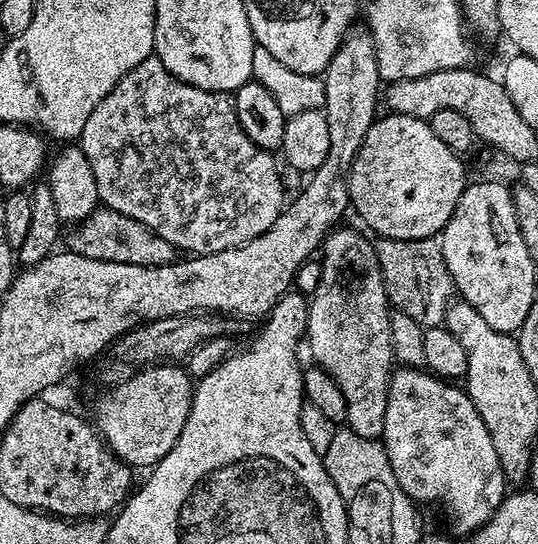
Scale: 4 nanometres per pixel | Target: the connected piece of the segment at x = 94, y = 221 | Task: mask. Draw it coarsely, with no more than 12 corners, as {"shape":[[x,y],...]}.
{"shape":[[106,207],[65,237],[89,259],[170,265],[169,239]]}

